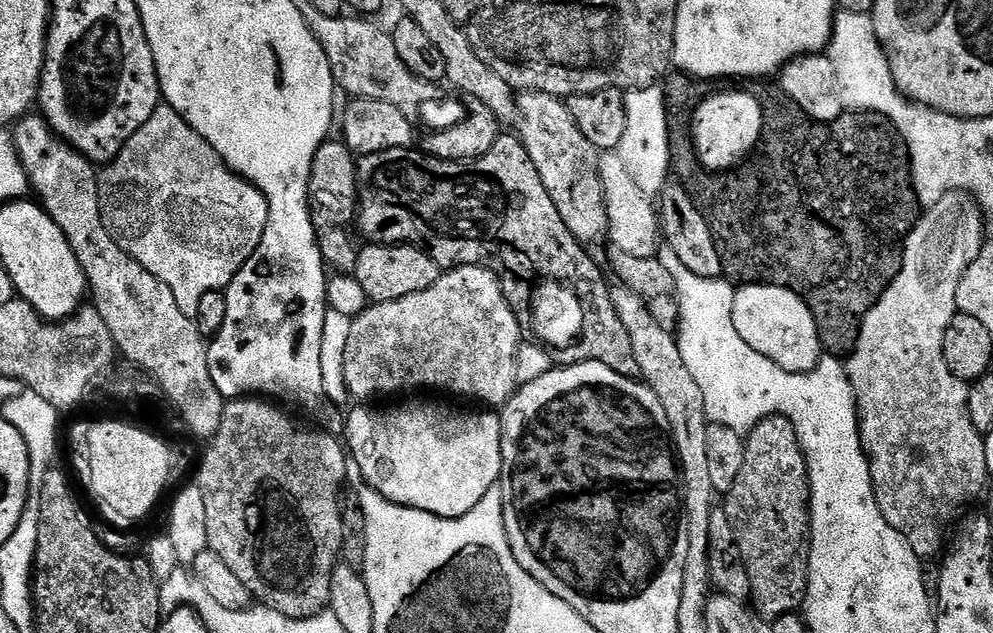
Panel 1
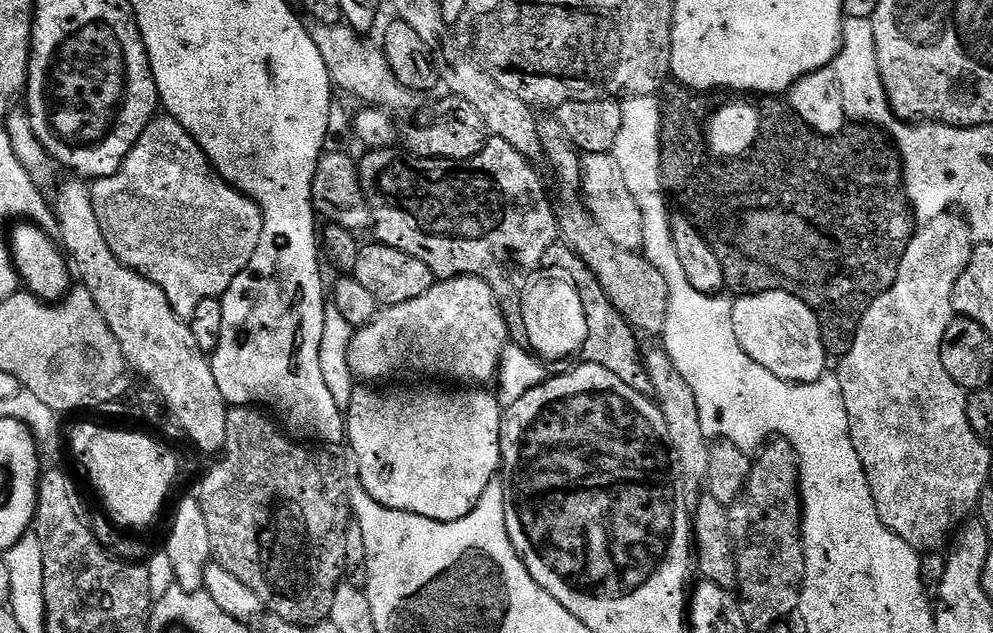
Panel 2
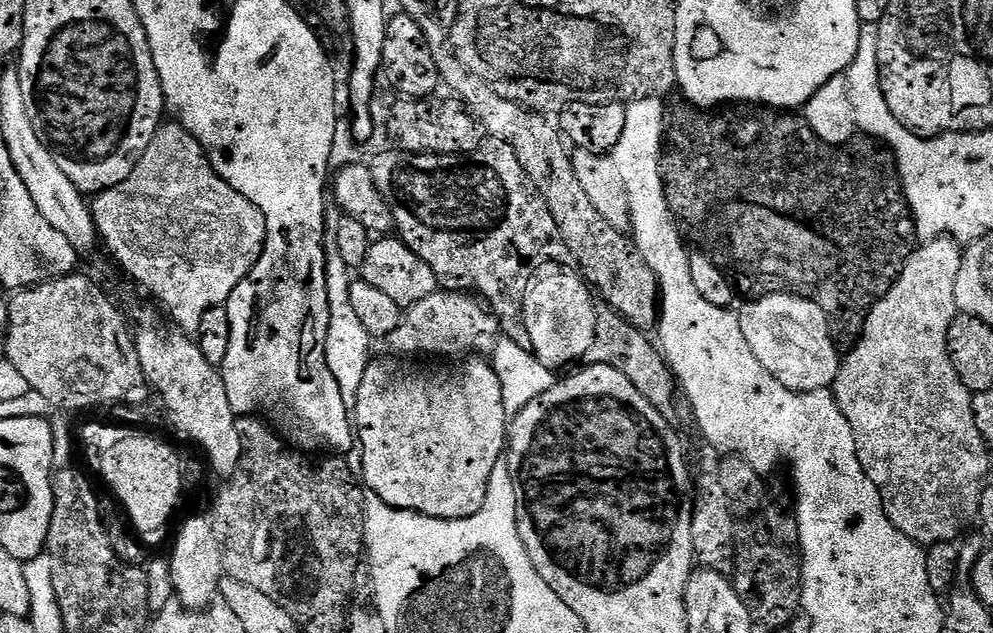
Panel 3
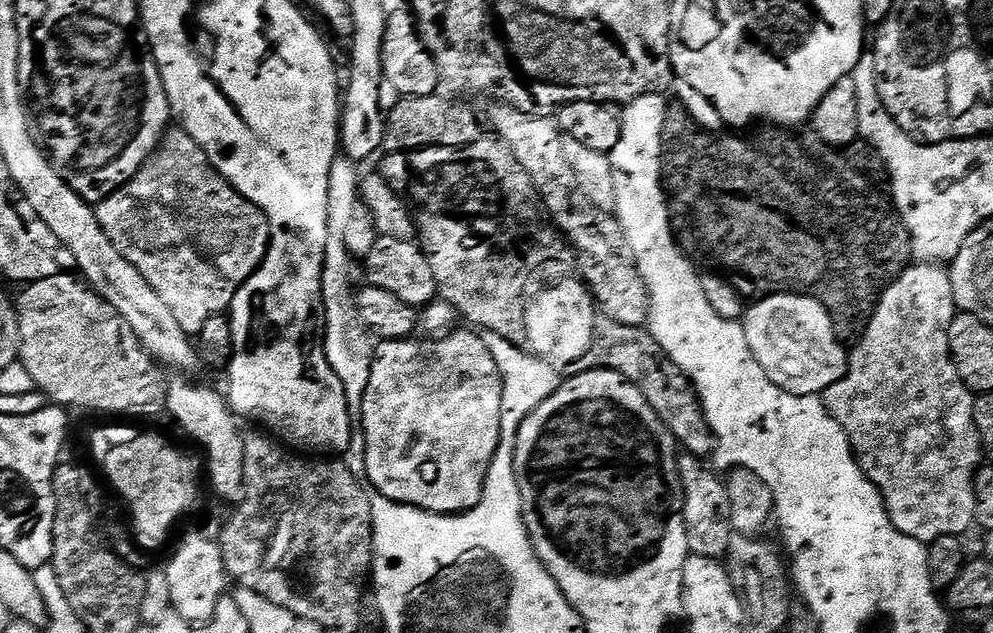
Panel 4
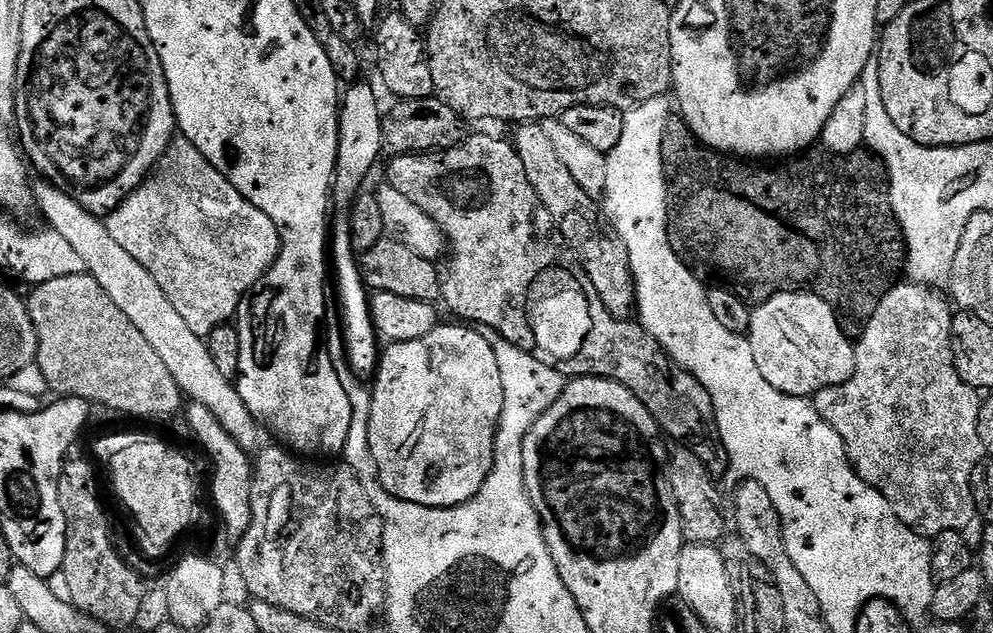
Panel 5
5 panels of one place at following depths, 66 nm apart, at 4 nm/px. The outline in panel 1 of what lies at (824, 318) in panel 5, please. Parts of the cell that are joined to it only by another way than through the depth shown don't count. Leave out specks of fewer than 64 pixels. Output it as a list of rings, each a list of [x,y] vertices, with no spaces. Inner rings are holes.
[[[746,284],[736,288],[732,303],[734,330],[746,342],[754,346],[758,354],[770,358],[787,372],[809,372],[822,359],[820,331],[808,303],[796,292],[780,288],[776,284]]]

